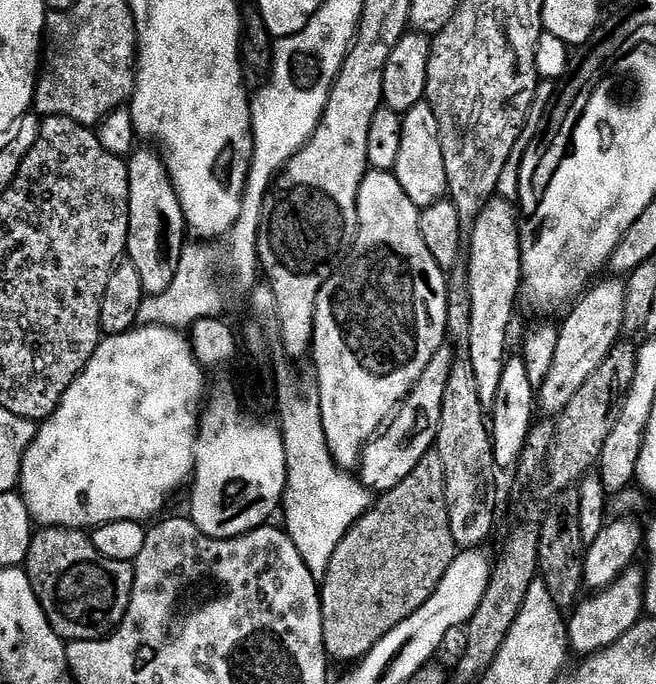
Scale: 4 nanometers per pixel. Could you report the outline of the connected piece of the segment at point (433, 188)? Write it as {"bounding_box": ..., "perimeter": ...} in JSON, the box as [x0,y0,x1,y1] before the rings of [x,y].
{"bounding_box":[394,103,448,210],"perimeter":[[[427,103],[416,104],[408,112],[403,113],[400,133],[402,146],[398,146],[398,162],[394,174],[406,198],[410,198],[410,202],[414,202],[417,208],[423,210],[445,199],[448,190],[446,164],[442,162],[438,122]]]}

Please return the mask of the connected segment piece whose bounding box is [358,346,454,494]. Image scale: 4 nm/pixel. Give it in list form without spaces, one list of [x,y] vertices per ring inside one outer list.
[[[451,347],[440,348],[434,358],[430,358],[430,366],[422,370],[422,378],[414,382],[411,392],[396,409],[387,427],[365,444],[358,465],[358,479],[369,492],[383,494],[398,486],[398,482],[402,482],[418,462],[422,462],[425,454],[433,451],[442,418],[442,394],[446,390],[446,382],[450,382],[453,359]]]

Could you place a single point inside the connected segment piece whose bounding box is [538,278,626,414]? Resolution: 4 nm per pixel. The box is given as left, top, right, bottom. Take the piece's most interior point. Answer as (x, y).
(596, 324)

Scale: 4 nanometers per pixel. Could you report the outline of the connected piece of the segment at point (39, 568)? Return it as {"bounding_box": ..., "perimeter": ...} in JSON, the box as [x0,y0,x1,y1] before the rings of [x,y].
{"bounding_box":[26,528,135,642],"perimeter":[[[44,528],[32,538],[26,568],[32,571],[30,584],[36,584],[36,597],[50,626],[65,642],[103,640],[116,631],[130,606],[135,567],[126,562],[103,560],[94,550],[89,533],[74,528]]]}

